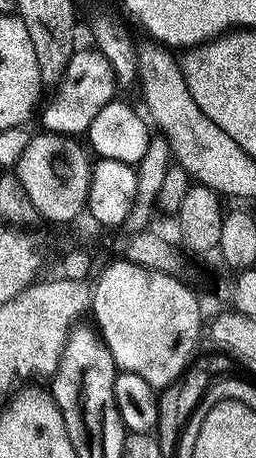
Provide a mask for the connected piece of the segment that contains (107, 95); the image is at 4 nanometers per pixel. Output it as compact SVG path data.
M97 48L75 49L71 59L68 60L67 67L64 68L62 78L53 87L54 95L51 96L50 103L46 107L45 105L41 107L41 129L51 134L85 135L90 129L92 120L96 120L100 108L104 108L104 104L115 101L114 90L116 91L116 83L112 64L101 51Z

